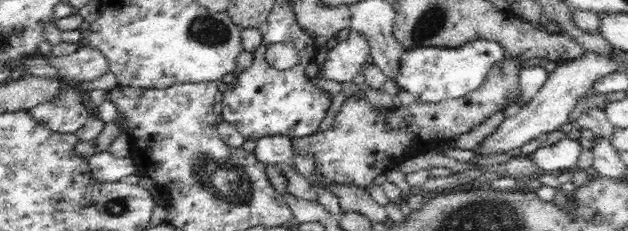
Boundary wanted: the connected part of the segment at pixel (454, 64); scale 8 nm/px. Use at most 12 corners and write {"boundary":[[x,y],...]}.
{"boundary":[[495,41],[402,50],[417,102],[457,100],[504,59]]}

